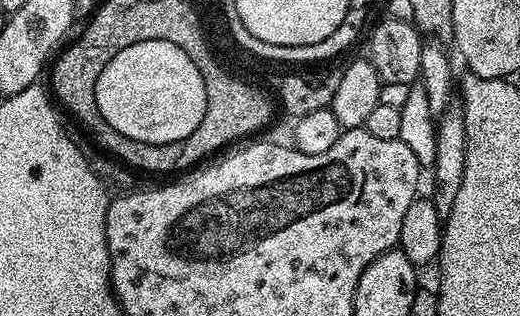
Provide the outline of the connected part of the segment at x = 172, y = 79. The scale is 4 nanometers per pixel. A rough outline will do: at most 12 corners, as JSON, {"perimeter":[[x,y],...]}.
{"perimeter":[[137,41],[94,98],[120,135],[163,147],[200,127],[206,88],[176,43]]}

